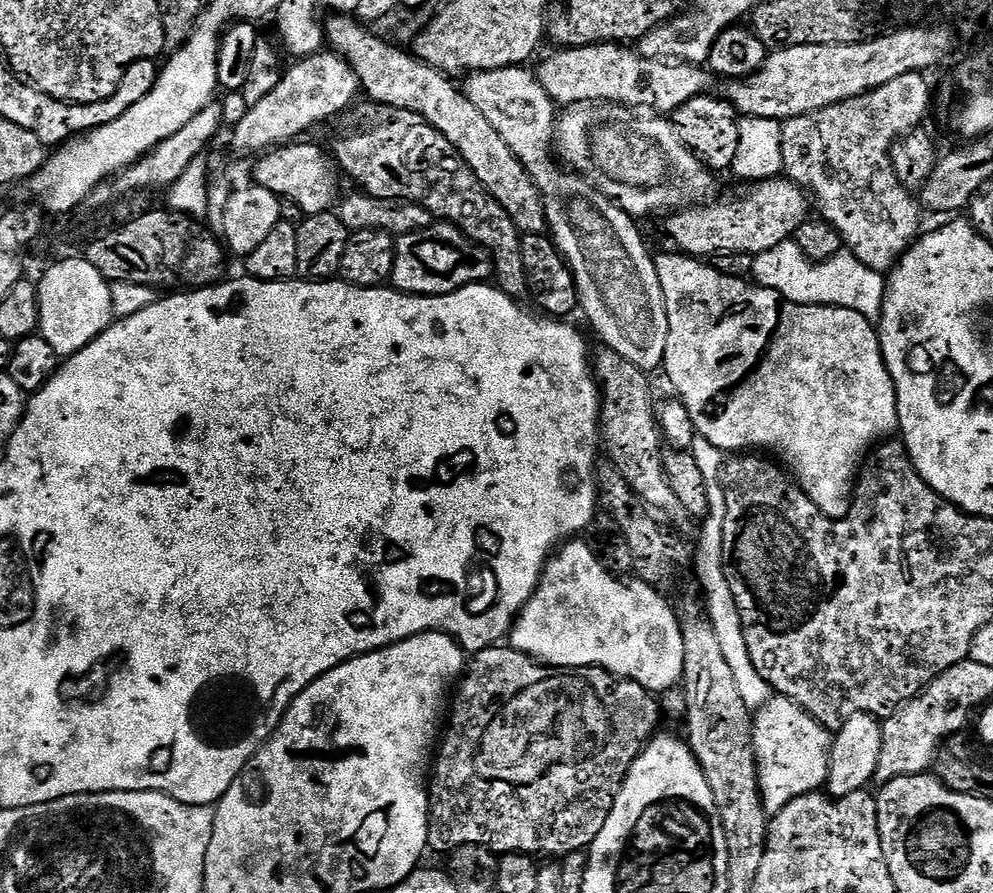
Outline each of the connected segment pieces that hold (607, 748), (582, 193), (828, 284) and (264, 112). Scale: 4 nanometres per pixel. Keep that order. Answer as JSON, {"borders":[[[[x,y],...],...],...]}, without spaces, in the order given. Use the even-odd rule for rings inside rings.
{"borders":[[[[493,646],[475,653],[467,661],[463,676],[454,692],[454,703],[450,708],[450,723],[442,736],[434,767],[430,772],[428,790],[428,848],[431,851],[447,854],[458,846],[477,844],[491,848],[497,854],[522,852],[533,858],[563,858],[571,852],[582,852],[592,847],[594,838],[606,826],[610,810],[628,777],[633,762],[640,757],[648,741],[657,735],[660,724],[660,704],[655,695],[638,682],[625,680],[612,675],[605,668],[562,668],[559,670],[540,670],[535,676],[524,672],[526,657],[511,646]]],[[[513,66],[495,68],[489,72],[474,72],[465,79],[468,81],[463,81],[462,91],[470,98],[470,102],[474,102],[474,106],[478,106],[478,110],[482,110],[482,115],[490,122],[490,126],[494,126],[494,130],[502,134],[506,146],[514,150],[522,166],[532,175],[532,181],[536,183],[544,199],[547,231],[574,274],[574,282],[580,295],[580,308],[585,318],[592,323],[593,330],[604,339],[601,340],[603,347],[614,349],[622,354],[622,358],[634,362],[634,366],[638,366],[643,372],[655,373],[655,368],[657,371],[663,365],[666,354],[668,319],[662,282],[658,282],[653,253],[648,253],[644,236],[636,225],[639,223],[629,212],[622,210],[615,200],[599,192],[592,183],[575,171],[563,172],[558,165],[552,164],[554,137],[558,132],[558,108],[541,86],[539,75],[530,69],[528,66]]],[[[795,239],[782,242],[782,246],[774,246],[774,250],[766,250],[758,254],[753,262],[751,279],[759,284],[761,288],[774,290],[779,296],[792,301],[794,304],[828,304],[832,308],[845,308],[862,314],[867,320],[876,322],[880,319],[880,311],[884,305],[884,290],[886,287],[886,276],[883,272],[870,270],[851,252],[845,250],[829,260],[807,260],[802,254],[800,247],[796,245]]],[[[321,50],[304,59],[297,59],[284,73],[282,82],[262,102],[251,105],[242,122],[231,129],[232,148],[244,156],[267,154],[273,149],[299,141],[303,132],[315,124],[344,112],[359,95],[359,80],[342,56]]]]}

